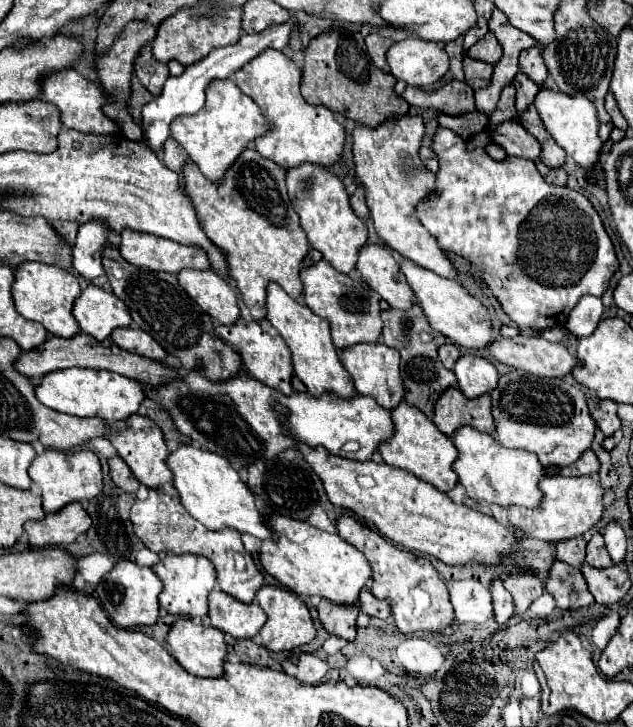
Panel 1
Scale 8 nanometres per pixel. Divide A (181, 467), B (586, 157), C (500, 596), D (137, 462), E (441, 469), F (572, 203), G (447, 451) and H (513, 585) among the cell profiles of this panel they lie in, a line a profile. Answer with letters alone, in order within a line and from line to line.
A
B
C
D
E G
F
H

